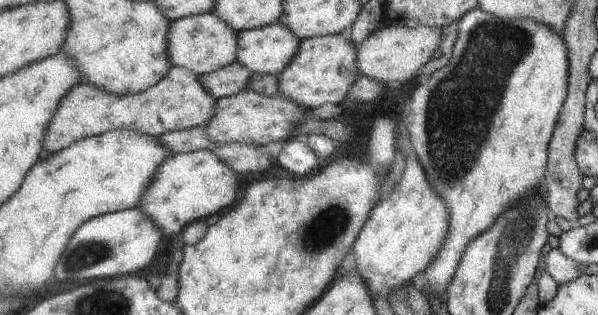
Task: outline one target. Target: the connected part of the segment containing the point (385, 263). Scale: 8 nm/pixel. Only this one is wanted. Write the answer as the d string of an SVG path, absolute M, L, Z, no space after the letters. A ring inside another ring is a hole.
M417 155L407 157L404 173L393 186L390 198L381 201L374 207L371 217L366 222L358 241L354 244L353 254L356 269L366 279L373 297L383 294L387 298L399 286L414 281L419 274L430 267L431 263L435 263L446 247L451 230L450 205L436 192L429 181L430 178Z

